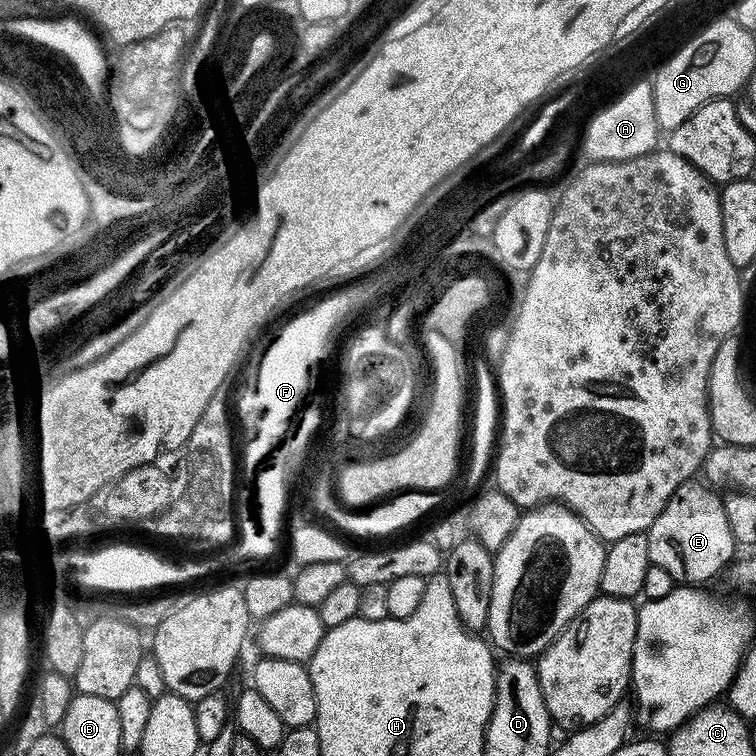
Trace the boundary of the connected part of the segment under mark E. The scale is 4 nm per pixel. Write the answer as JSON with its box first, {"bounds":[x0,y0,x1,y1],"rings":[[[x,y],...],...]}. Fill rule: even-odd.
{"bounds":[647,483,738,586],"rings":[[[695,483],[680,484],[666,502],[662,514],[654,518],[647,530],[650,562],[662,566],[680,586],[707,585],[707,580],[714,579],[724,567],[727,569],[733,563],[732,555],[738,551],[734,534],[730,534],[730,522],[726,522],[721,493],[707,483]]]}

